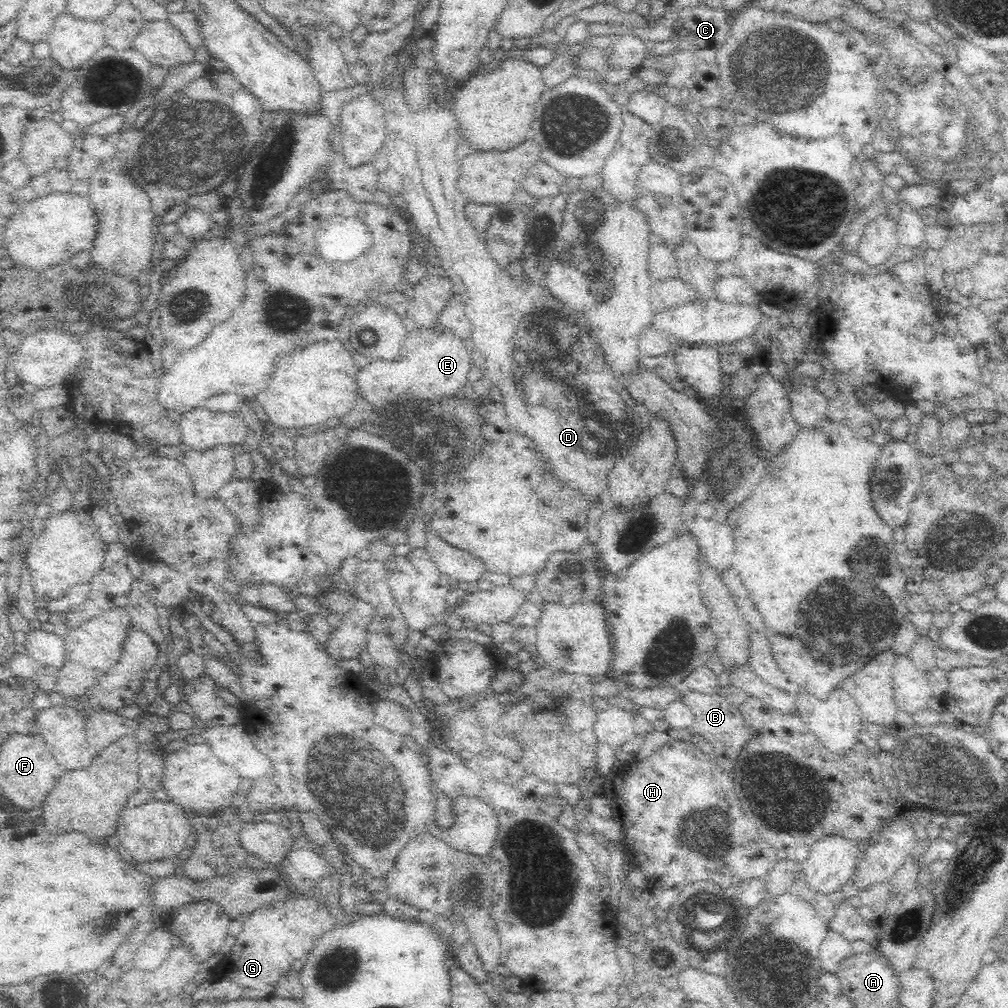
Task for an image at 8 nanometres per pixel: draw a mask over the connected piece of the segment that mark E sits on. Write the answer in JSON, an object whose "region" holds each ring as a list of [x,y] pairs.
{"region":[[[416,328],[408,332],[400,358],[396,362],[384,362],[384,360],[372,362],[368,368],[356,374],[358,378],[356,383],[360,386],[358,392],[364,394],[366,400],[374,402],[378,408],[382,408],[382,400],[386,406],[386,402],[392,402],[396,398],[402,403],[404,400],[412,399],[412,396],[434,400],[450,396],[460,388],[464,388],[464,384],[469,380],[470,368],[477,362],[479,359],[473,353],[469,342],[464,344],[462,338],[458,338],[456,334],[438,332],[434,328]]]}

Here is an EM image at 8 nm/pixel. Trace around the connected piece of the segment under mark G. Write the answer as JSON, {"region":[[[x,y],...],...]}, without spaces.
{"region":[[[300,893],[286,894],[284,900],[280,902],[256,908],[248,918],[248,922],[244,924],[242,932],[238,934],[238,942],[231,949],[230,956],[224,960],[226,964],[220,966],[224,972],[218,972],[216,966],[212,978],[210,976],[198,986],[196,1004],[202,1004],[203,1000],[208,1002],[218,1000],[224,1003],[238,998],[250,998],[250,1000],[268,998],[268,994],[272,994],[278,979],[290,968],[290,964],[296,958],[310,954],[316,940],[334,926],[336,918],[322,903],[310,897],[304,898]]]}

